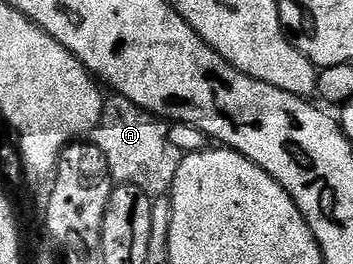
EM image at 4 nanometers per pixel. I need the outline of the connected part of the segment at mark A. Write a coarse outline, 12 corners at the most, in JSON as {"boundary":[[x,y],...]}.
{"boundary":[[106,98],[95,144],[118,184],[172,188],[183,154],[164,122]]}

